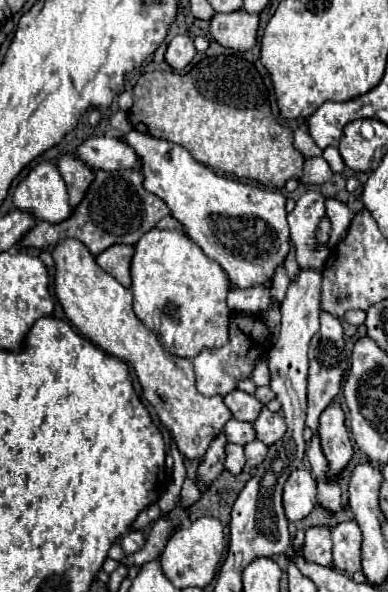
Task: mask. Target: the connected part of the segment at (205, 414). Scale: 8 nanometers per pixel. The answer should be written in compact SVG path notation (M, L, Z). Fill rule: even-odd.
M60 241L52 255L56 261L56 297L64 307L70 323L104 353L128 363L134 369L142 385L144 399L154 409L162 429L170 433L178 445L178 451L186 459L200 461L214 437L224 429L226 421L232 419L224 399L220 395L204 397L198 393L192 361L170 355L162 349L158 337L148 331L134 315L132 293L124 289L114 277L104 273L80 241Z

